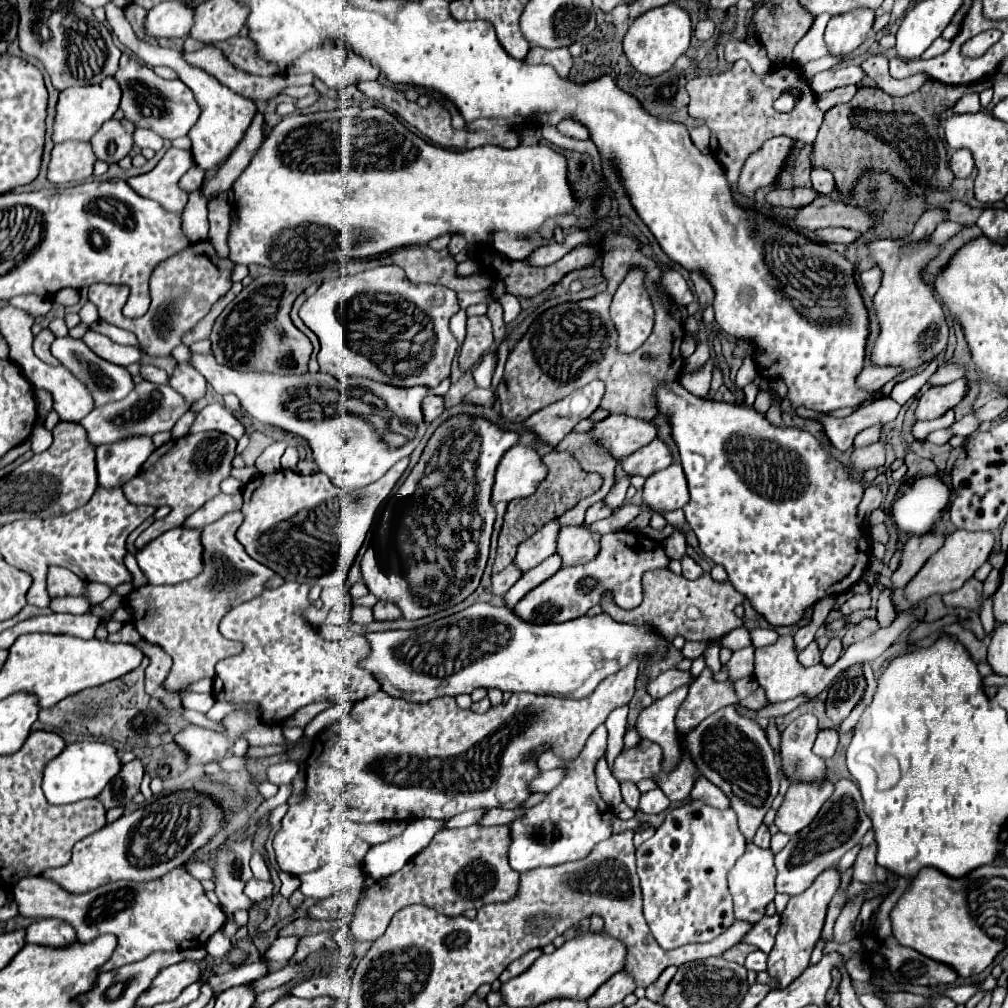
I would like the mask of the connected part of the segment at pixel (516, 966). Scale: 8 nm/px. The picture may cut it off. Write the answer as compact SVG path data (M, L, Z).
M532 949L532 951L528 951L526 955L522 955L520 959L516 959L514 963L510 963L510 967L504 969L504 973L500 975L500 983L506 983L506 981L510 981L512 977L520 975L522 971L526 971L540 955L542 955L542 949Z

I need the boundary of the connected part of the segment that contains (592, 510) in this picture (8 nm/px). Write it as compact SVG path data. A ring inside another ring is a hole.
M600 501L600 503L594 503L592 507L588 507L588 511L586 511L586 521L584 523L594 523L594 521L598 521L598 519L604 519L604 517L608 517L612 511Z

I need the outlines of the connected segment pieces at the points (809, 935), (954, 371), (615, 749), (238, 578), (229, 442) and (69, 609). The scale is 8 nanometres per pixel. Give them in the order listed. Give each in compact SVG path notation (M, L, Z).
M832 867L832 869L824 871L824 875L818 875L816 883L812 883L812 887L808 887L808 891L804 891L796 897L790 897L790 901L782 913L782 923L780 923L780 931L776 935L776 943L774 943L772 951L768 953L768 969L766 969L766 973L778 981L780 989L788 987L808 967L810 953L822 935L826 909L828 909L828 903L830 903L834 891L838 889L838 883L840 883L840 873L836 871L836 867Z
M946 365L946 367L940 367L930 379L928 379L928 385L934 387L934 385L944 385L944 383L950 383L950 381L956 381L964 375L964 367L960 365Z
M628 705L614 709L608 719L606 719L606 729L608 729L608 765L612 769L614 759L620 755L622 751L622 737L626 733L626 717L628 717Z
M234 511L204 527L202 531L204 571L196 579L170 587L142 585L132 589L124 597L124 605L126 607L130 605L132 621L140 637L152 645L162 647L174 661L164 681L164 689L168 691L180 691L204 677L212 679L214 665L220 659L238 655L242 651L242 645L238 641L230 641L224 635L220 635L218 631L220 619L232 607L238 607L240 603L246 603L262 595L262 591L266 589L264 587L266 581L276 575L268 567L254 561L236 541L234 533L240 527L242 519L244 519L242 513Z
M204 431L172 439L158 447L148 461L142 465L142 471L124 485L124 495L136 505L168 505L172 511L164 519L156 519L146 531L136 539L136 549L140 550L146 543L162 535L172 527L180 527L182 521L202 507L206 501L220 493L220 483L230 477L232 459L236 457L236 439L220 431Z
M60 597L52 599L50 609L60 613L86 613L90 608L90 602L86 597Z

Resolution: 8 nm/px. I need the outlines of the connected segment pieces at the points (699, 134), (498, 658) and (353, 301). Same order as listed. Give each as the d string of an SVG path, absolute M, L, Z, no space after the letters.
M696 127L690 131L690 137L694 141L694 145L702 151L702 153L708 153L708 137L710 137L710 131L706 127Z
M474 603L468 609L454 613L450 617L438 619L430 625L410 629L410 631L386 631L386 633L368 633L366 635L372 653L362 661L362 667L368 669L382 685L382 691L404 697L414 703L426 703L440 695L460 695L472 693L476 687L498 687L502 691L528 691L538 695L558 695L568 699L578 699L590 695L602 679L620 671L632 661L640 665L660 663L668 655L668 639L664 639L652 625L642 623L620 623L614 621L608 613L594 617L582 615L566 623L548 623L532 625L520 621L512 609L494 607L490 603Z
M384 265L356 275L324 281L302 305L300 319L316 333L320 341L318 363L322 371L334 377L338 377L338 373L348 377L362 375L398 387L426 385L434 389L444 377L450 375L450 365L458 349L458 343L448 327L450 317L458 313L458 309L458 299L452 289L440 285L408 283L408 277L404 271L400 271L400 267Z

